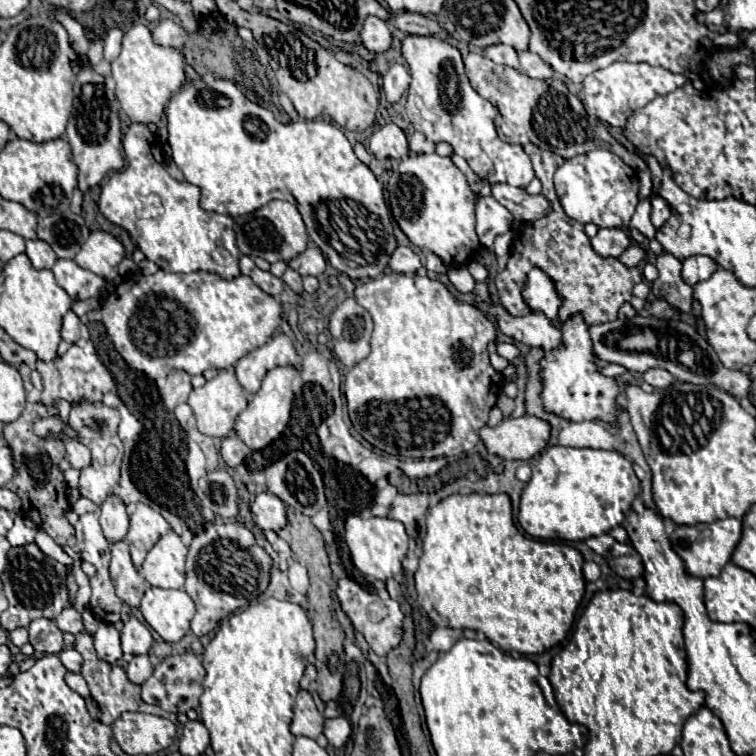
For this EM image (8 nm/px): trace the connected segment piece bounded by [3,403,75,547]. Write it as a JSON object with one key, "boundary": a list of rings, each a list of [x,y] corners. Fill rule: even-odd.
{"boundary":[[[27,403],[21,417],[5,425],[3,435],[7,445],[11,447],[15,465],[15,477],[5,487],[19,495],[19,499],[23,501],[23,513],[37,525],[37,529],[45,531],[57,545],[63,547],[67,545],[67,539],[75,535],[73,527],[65,517],[71,509],[71,503],[67,499],[67,483],[63,479],[63,471],[59,469],[59,463],[65,459],[65,445],[55,439],[41,439],[31,431],[31,425],[37,417],[49,417],[55,413],[57,409],[53,407],[49,409],[39,403]]]}

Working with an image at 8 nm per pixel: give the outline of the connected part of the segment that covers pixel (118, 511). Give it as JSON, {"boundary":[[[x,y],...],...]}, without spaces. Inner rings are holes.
{"boundary":[[[115,495],[107,497],[107,501],[101,505],[99,521],[103,527],[103,535],[109,543],[125,541],[125,535],[129,531],[129,515],[121,499],[117,499]]]}

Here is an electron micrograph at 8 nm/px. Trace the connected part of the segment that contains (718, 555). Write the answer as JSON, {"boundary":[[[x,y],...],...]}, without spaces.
{"boundary":[[[735,517],[719,519],[719,521],[713,521],[713,523],[699,523],[699,525],[693,525],[693,527],[679,525],[669,535],[673,549],[685,561],[687,573],[693,575],[693,577],[701,577],[701,579],[715,577],[715,575],[721,573],[723,565],[731,559],[731,553],[737,545],[739,537],[741,537],[741,521],[735,519]]]}

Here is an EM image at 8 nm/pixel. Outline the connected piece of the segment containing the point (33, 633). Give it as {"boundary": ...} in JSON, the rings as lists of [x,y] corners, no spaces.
{"boundary":[[[35,619],[29,625],[29,643],[35,653],[61,653],[63,651],[63,633],[49,619]]]}

